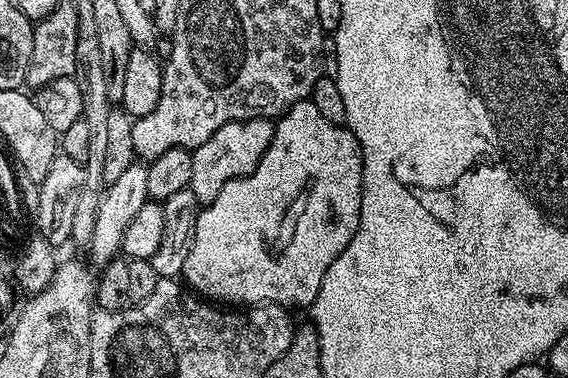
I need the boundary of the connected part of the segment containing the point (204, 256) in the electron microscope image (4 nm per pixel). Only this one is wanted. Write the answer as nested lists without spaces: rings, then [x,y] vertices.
[[[310,99],[299,100],[278,117],[271,144],[265,150],[258,166],[248,176],[242,176],[233,182],[227,182],[225,186],[221,186],[221,194],[217,194],[217,198],[213,198],[213,202],[202,209],[203,213],[199,217],[197,215],[194,217],[193,235],[189,241],[185,266],[181,273],[182,279],[200,297],[211,302],[222,302],[227,306],[254,306],[268,303],[281,304],[288,310],[303,307],[306,309],[315,303],[317,294],[321,290],[321,282],[325,278],[329,266],[333,266],[333,262],[345,250],[345,246],[349,246],[353,234],[359,232],[362,197],[363,152],[359,149],[359,140],[355,133],[344,125],[329,122],[329,118],[324,118],[317,111],[317,106],[311,104]]]

